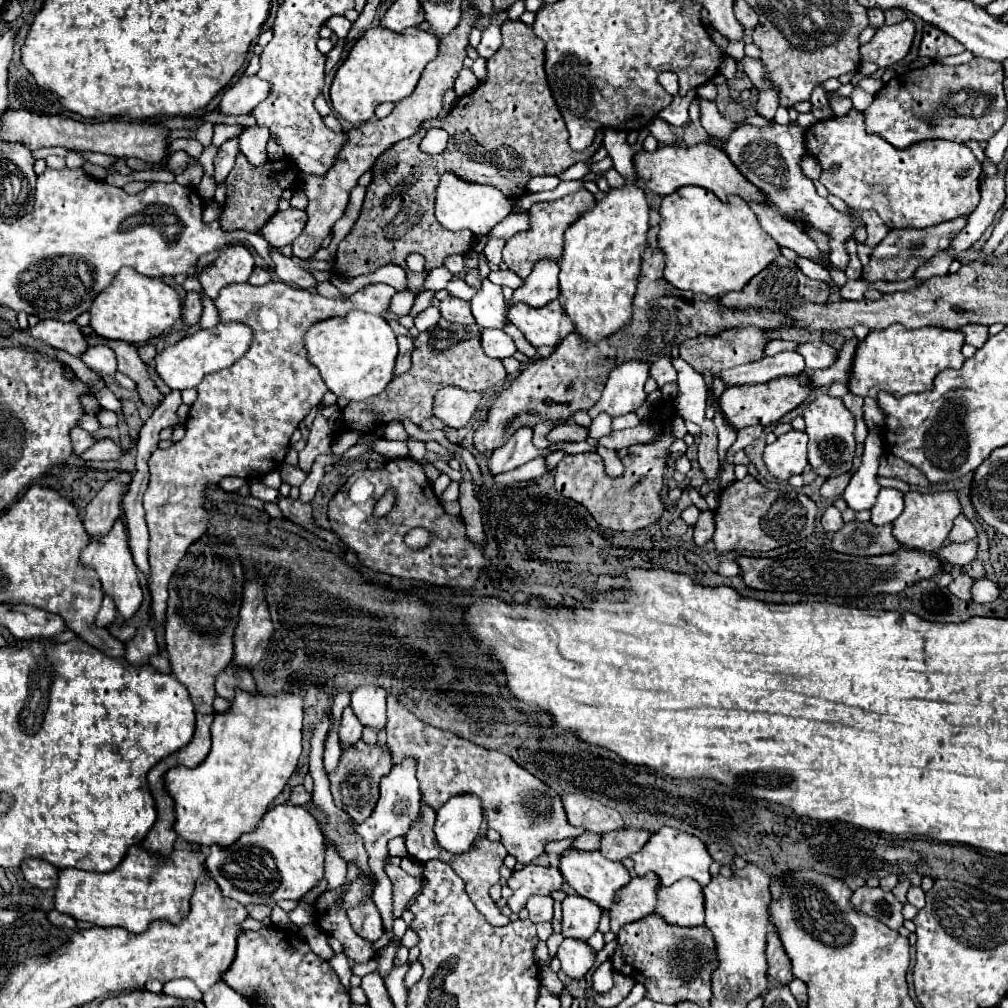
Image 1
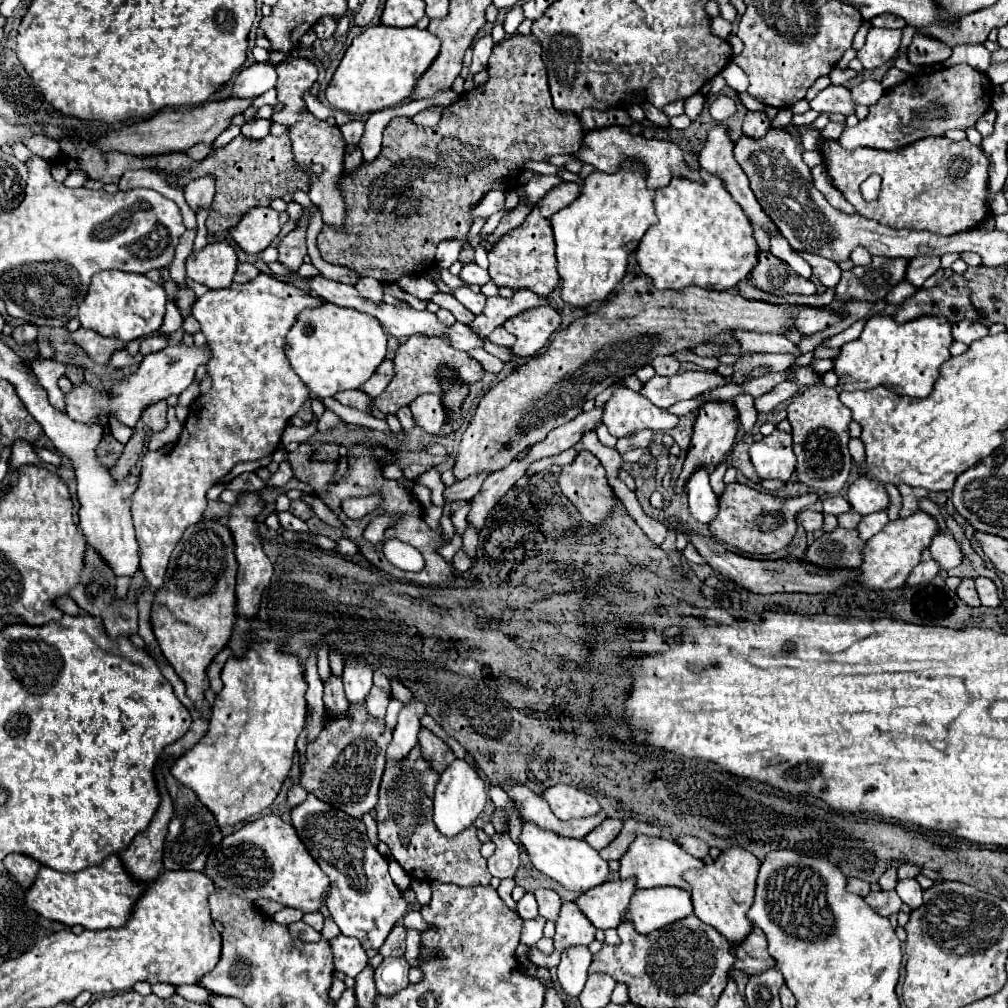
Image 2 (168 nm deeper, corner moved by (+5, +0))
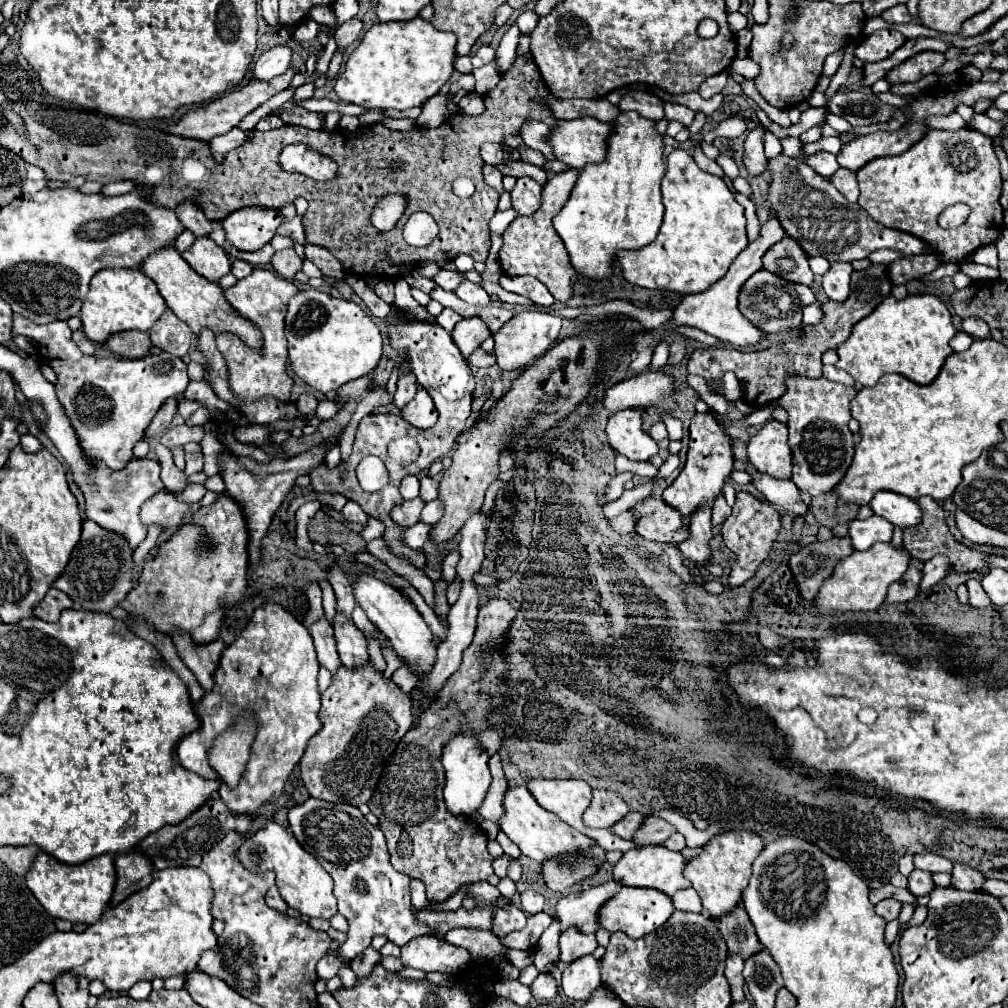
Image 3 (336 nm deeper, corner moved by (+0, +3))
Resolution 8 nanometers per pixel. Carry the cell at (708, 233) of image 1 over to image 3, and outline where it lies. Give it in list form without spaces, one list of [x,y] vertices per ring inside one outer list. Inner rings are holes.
[[[674,149],[668,155],[668,169],[662,179],[662,203],[666,207],[666,213],[664,213],[664,223],[660,227],[658,237],[644,249],[638,249],[636,253],[622,251],[618,255],[618,263],[622,265],[624,277],[632,285],[640,285],[656,291],[676,291],[682,295],[710,289],[718,279],[724,277],[732,261],[748,245],[744,207],[734,199],[732,191],[726,187],[722,177],[702,171],[696,165],[694,157],[684,149]]]

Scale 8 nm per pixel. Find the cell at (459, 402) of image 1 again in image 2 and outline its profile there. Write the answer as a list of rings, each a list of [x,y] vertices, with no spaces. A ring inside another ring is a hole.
[[[423,394],[417,396],[415,402],[409,404],[413,420],[419,428],[423,428],[429,434],[437,434],[447,418],[447,412],[441,404],[441,396],[439,394]]]

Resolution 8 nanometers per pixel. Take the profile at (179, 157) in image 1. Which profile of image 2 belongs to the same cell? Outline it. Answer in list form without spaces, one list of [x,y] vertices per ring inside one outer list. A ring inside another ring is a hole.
[[[195,144],[193,148],[189,148],[187,150],[187,154],[193,158],[193,160],[203,160],[203,158],[207,158],[209,154],[213,152],[213,144]]]

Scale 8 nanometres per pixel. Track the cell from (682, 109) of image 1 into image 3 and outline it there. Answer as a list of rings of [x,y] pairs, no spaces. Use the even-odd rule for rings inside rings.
[[[628,91],[624,99],[618,105],[620,111],[636,111],[642,117],[648,117],[652,121],[660,121],[664,117],[662,101],[646,91]]]

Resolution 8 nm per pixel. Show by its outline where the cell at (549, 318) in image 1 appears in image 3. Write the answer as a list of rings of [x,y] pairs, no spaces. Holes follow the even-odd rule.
[[[526,309],[518,315],[514,315],[498,333],[494,333],[494,353],[496,353],[496,361],[500,369],[522,369],[530,363],[534,363],[534,359],[538,359],[540,355],[544,355],[554,341],[560,335],[560,327],[562,327],[562,319],[544,311],[536,311],[536,309]]]

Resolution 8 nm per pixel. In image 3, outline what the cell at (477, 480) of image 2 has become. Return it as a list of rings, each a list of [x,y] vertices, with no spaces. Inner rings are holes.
[[[434,499],[430,503],[426,503],[426,507],[422,509],[422,515],[420,515],[420,521],[426,521],[426,523],[436,523],[440,517],[444,515],[444,509],[440,505],[440,499]]]

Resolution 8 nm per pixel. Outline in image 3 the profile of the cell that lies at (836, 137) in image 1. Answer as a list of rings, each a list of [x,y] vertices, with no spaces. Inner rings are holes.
[[[976,129],[928,131],[906,153],[878,157],[856,171],[860,183],[858,205],[878,223],[938,243],[938,259],[962,261],[974,249],[994,243],[1004,229],[1004,209],[998,203],[1002,191],[1000,163],[992,139]],[[956,203],[970,207],[966,223],[956,229],[942,229],[938,215]]]

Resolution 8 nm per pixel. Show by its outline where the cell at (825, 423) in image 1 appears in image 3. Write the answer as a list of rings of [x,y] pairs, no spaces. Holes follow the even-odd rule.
[[[792,377],[788,379],[788,391],[780,397],[780,405],[790,415],[788,445],[794,457],[792,481],[798,489],[810,493],[812,497],[834,491],[852,465],[854,441],[848,423],[852,419],[850,401],[854,395],[854,387],[828,381],[826,377],[820,377],[816,381],[806,377]]]

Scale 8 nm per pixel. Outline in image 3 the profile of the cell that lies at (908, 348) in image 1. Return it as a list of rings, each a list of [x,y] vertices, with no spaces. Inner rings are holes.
[[[892,295],[868,317],[858,321],[848,341],[838,347],[838,369],[850,373],[860,387],[872,387],[886,373],[900,373],[906,379],[928,385],[936,379],[946,357],[952,355],[950,339],[956,335],[952,315],[936,295],[908,295],[896,301]]]

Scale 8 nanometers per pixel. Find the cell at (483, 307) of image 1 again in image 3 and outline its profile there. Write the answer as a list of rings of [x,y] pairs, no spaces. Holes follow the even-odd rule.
[[[464,281],[464,283],[456,289],[456,295],[458,295],[462,301],[470,303],[470,305],[490,305],[490,303],[492,303],[490,295],[488,295],[480,285],[476,285],[476,283],[472,283],[472,281]]]

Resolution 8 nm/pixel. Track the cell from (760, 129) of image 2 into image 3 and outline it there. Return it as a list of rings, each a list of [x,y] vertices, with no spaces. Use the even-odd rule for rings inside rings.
[[[758,123],[754,129],[748,131],[746,143],[744,143],[744,165],[750,175],[760,175],[766,169],[766,157],[764,157],[764,135],[766,127]]]

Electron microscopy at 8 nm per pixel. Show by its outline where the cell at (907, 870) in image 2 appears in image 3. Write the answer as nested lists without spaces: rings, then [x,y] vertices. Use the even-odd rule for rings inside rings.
[[[934,853],[914,855],[914,867],[930,871],[930,873],[936,873],[936,871],[950,873],[952,871],[952,863],[948,859],[944,859],[944,857],[940,857],[940,855],[934,855]]]

